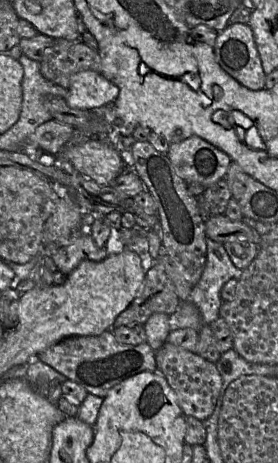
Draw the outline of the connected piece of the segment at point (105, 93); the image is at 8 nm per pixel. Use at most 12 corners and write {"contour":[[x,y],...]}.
{"contour":[[102,74],[72,76],[65,101],[99,111],[118,94]]}

